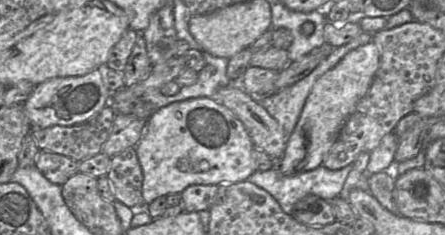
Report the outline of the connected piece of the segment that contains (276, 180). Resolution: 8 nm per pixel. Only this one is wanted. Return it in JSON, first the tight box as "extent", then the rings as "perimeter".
{"extent":[246,161,353,215],"perimeter":[[[275,161],[274,167],[272,167],[270,170],[261,171],[257,169],[250,177],[248,177],[246,181],[249,181],[266,190],[273,196],[273,198],[275,198],[282,210],[286,214],[291,215],[295,204],[305,196],[316,195],[327,201],[331,201],[334,198],[339,197],[348,174],[352,169],[353,163],[338,170],[330,170],[323,165],[320,165],[319,167],[310,171],[286,176],[280,172]]]}

